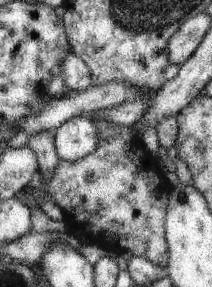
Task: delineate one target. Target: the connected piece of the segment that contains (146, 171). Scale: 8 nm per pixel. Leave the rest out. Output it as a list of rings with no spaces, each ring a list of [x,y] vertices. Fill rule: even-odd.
[[[89,116],[88,119],[97,128],[95,150],[74,162],[59,159],[53,174],[47,178],[36,171],[31,176],[30,183],[17,194],[21,198],[25,191],[30,191],[36,198],[49,194],[49,198],[55,200],[61,208],[66,224],[78,229],[80,234],[85,234],[91,243],[124,256],[145,258],[161,268],[167,266],[169,250],[166,246],[165,219],[169,203],[169,177],[162,171],[156,157],[145,150],[139,150],[143,148],[141,140],[133,136],[131,127],[118,126],[109,120],[99,120],[95,116]]]

